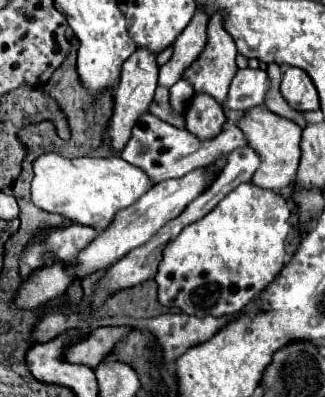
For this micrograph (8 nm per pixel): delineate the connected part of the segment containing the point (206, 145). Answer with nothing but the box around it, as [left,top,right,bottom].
[122,113,248,183]

